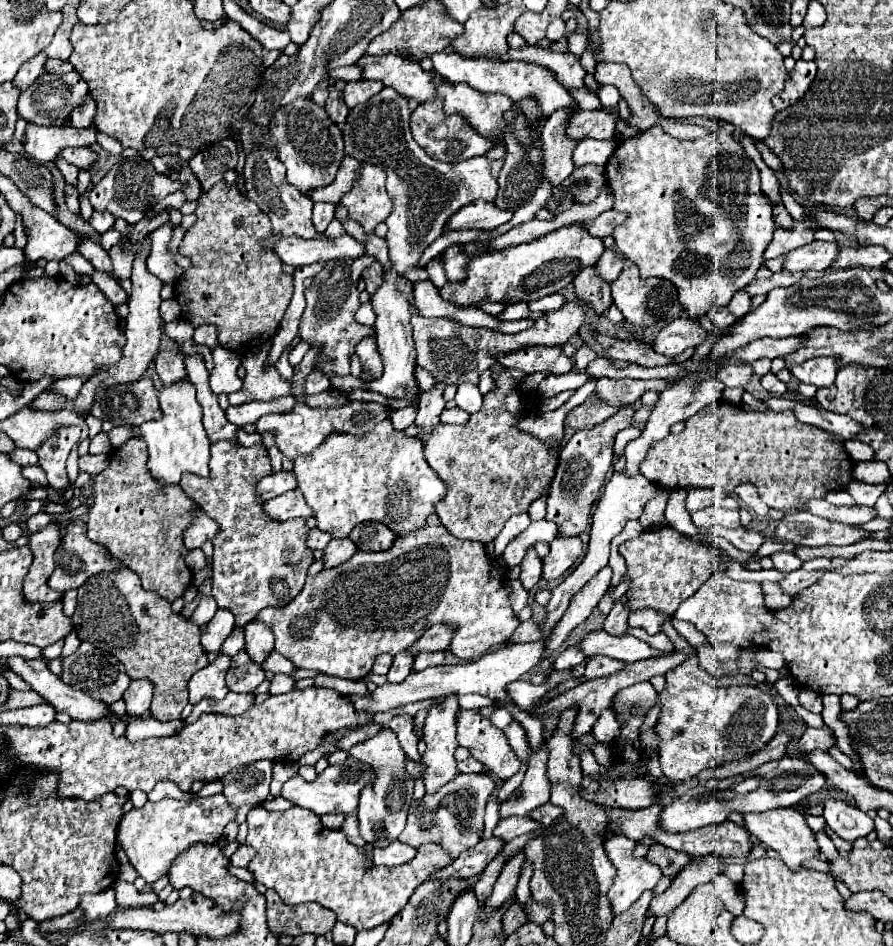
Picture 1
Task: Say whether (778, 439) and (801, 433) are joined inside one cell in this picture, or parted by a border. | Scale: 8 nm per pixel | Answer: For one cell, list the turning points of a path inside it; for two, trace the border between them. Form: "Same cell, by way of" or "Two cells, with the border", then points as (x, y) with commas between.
Same cell, by way of (789, 438)

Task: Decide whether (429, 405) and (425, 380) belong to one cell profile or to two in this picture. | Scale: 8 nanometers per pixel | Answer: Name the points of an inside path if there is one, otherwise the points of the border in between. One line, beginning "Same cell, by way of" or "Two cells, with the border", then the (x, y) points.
Two cells, with the border (420, 392), (428, 392), (428, 390), (432, 390), (432, 386), (436, 384), (436, 379)

